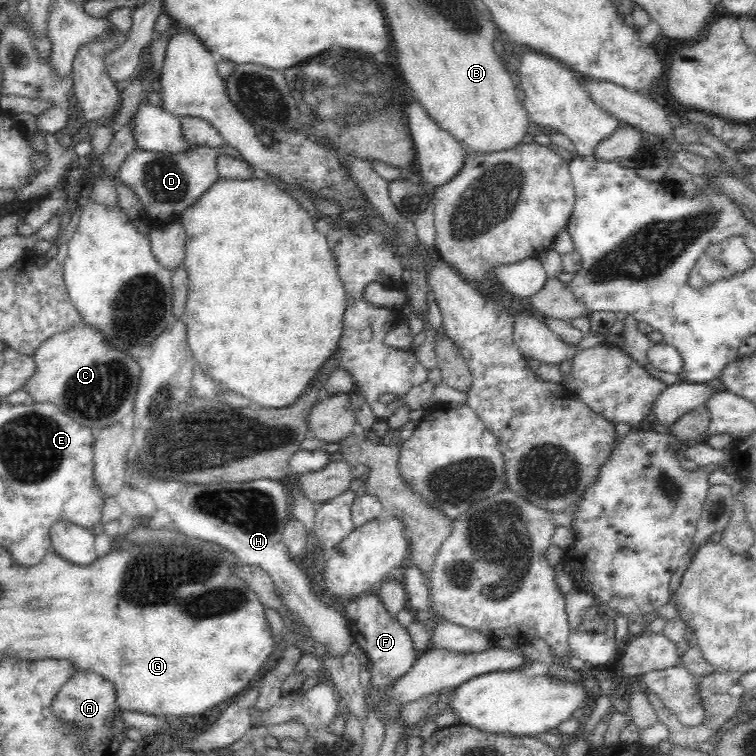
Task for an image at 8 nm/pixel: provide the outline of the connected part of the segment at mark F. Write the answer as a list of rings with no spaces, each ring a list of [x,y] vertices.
[[[375,591],[346,601],[342,609],[352,637],[369,658],[371,683],[374,686],[386,686],[388,682],[400,678],[410,670],[410,666],[416,660],[412,639],[407,630],[397,622],[396,616],[388,614],[387,608]]]

